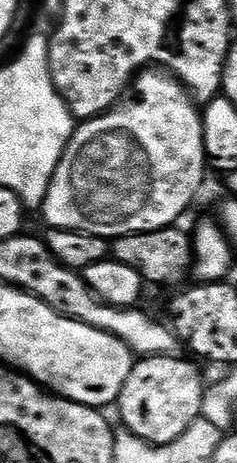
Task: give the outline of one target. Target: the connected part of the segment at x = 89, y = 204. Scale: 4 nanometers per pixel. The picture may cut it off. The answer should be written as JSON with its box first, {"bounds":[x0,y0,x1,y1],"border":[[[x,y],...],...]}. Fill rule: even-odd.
{"bounds":[42,69,206,240],"border":[[[144,69],[136,76],[131,88],[130,97],[107,111],[105,115],[99,115],[96,119],[81,122],[73,130],[72,140],[64,149],[62,161],[58,161],[58,169],[50,181],[50,189],[44,198],[42,214],[48,222],[49,228],[57,227],[67,231],[81,231],[87,235],[97,235],[106,240],[117,239],[123,235],[133,235],[134,233],[150,233],[163,227],[170,227],[179,224],[180,218],[188,211],[188,206],[196,199],[196,194],[200,191],[200,186],[204,183],[204,167],[206,171],[206,160],[204,158],[204,120],[201,108],[195,98],[190,94],[187,87],[179,79],[160,69]]]}

